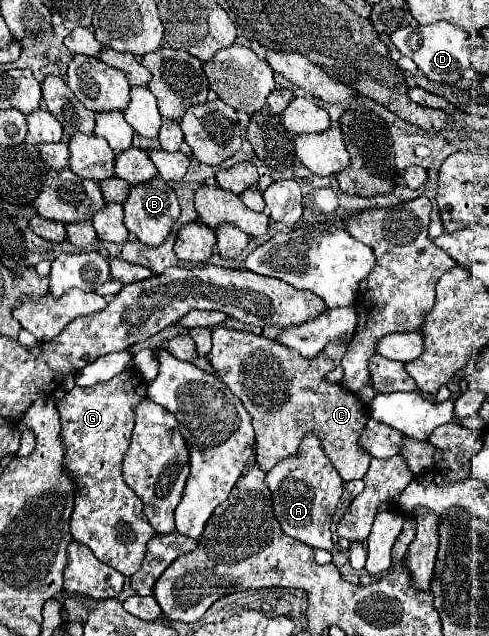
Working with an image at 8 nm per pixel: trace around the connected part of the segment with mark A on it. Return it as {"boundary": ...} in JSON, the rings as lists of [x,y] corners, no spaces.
{"boundary":[[[314,433],[306,435],[300,449],[302,451],[296,457],[282,461],[272,471],[268,471],[266,483],[268,483],[268,487],[272,491],[272,499],[274,499],[274,515],[286,535],[290,535],[314,549],[330,551],[332,563],[340,569],[348,559],[346,555],[335,549],[330,527],[332,527],[334,509],[342,497],[344,483],[342,483],[338,471],[334,471],[334,467],[330,465],[330,459],[326,459],[326,455],[320,447],[320,441]]]}

